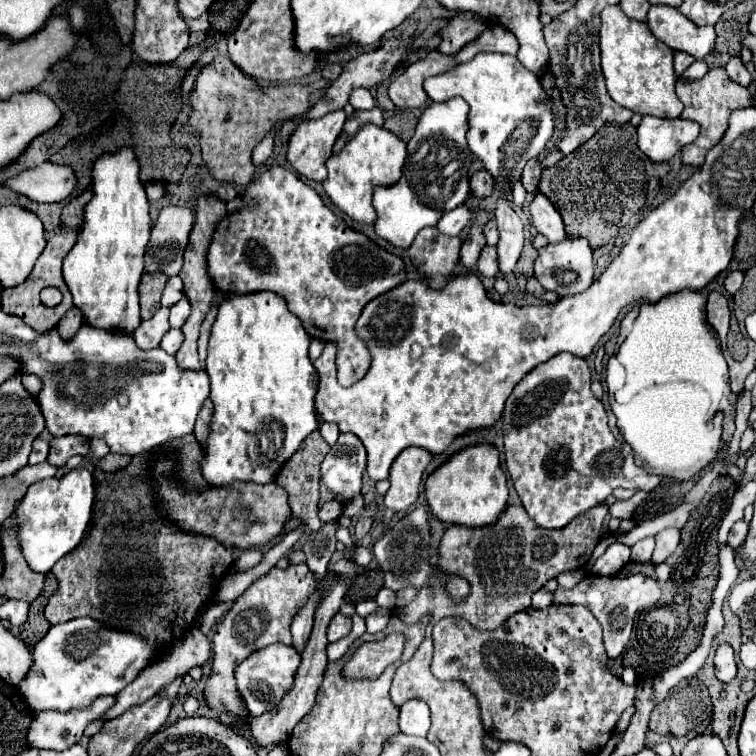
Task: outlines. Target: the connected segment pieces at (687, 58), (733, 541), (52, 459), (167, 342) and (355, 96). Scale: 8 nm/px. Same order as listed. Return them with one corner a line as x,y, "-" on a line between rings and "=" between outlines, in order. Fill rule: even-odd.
674,53
674,71
676,75
682,75
686,67
690,67
694,63
694,57
688,53
=
738,521
738,523
730,529
730,535
728,535
728,545
732,545
734,549
738,549
738,547
744,543
746,535
748,535
748,525
746,525
744,521
=
66,435
66,437
54,437
50,441
50,455
48,463
54,467
64,467
66,461
74,455
88,457
90,455
90,439
80,435
=
170,329
170,331
164,335
164,339
162,339
160,347
162,347
166,353
176,355
176,351
178,351
178,349
180,349
180,345
182,345
182,341
184,341
182,331
180,331
180,329
=
356,89
350,95
350,105
354,109
372,109
376,105
376,101
368,89

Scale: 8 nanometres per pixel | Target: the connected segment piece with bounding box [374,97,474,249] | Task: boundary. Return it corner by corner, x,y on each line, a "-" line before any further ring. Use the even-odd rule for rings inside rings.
454,97
444,103
432,103
418,119
416,133
408,143
408,157
400,181
392,187
374,191
374,209
378,221
374,231
392,247
406,249
420,229
436,225
440,217
462,205
470,193
470,165
474,161
466,143
468,103

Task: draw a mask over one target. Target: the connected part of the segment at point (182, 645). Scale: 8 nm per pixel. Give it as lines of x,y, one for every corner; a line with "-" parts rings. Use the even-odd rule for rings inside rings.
194,627
188,629
188,633
184,633
184,639
178,641
178,645
174,647
174,651
172,651
166,659
162,659
162,661
146,667
146,669
138,675
138,679
136,679
134,683
130,683
124,691
120,691
120,693
116,695
116,705
114,705
112,709
108,709
108,713
104,713
104,717
102,717
100,721
114,719
114,717
122,715
126,709
148,701
148,697
152,697
152,695
158,693
158,689
162,689
164,685
172,683
178,675
188,673
188,665
202,665
204,661
208,661
208,657
210,657
210,643
208,643
206,635
204,635
200,629
194,629

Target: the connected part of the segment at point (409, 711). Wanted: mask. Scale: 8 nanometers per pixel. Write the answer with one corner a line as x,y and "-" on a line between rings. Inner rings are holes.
420,699
406,701
400,707
400,717
398,717
400,731
406,735
416,735
416,737
426,737
430,729
430,709
424,705

